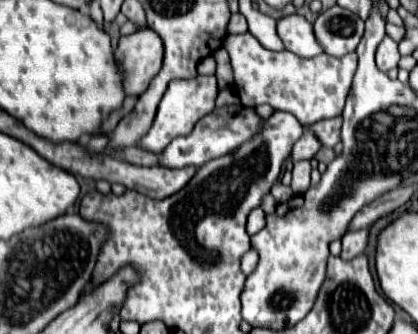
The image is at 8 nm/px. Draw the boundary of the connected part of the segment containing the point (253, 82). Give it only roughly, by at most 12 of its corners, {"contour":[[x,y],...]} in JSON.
{"contour":[[226,36],[242,106],[342,114],[356,52],[300,58]]}

